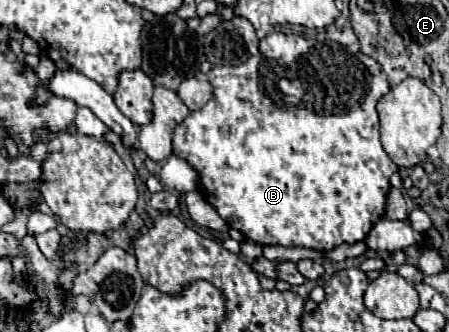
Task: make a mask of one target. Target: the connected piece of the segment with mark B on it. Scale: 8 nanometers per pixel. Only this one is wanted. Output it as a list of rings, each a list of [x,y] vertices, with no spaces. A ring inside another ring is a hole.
[[[273,32],[267,38],[261,40],[259,54],[249,58],[245,64],[239,66],[215,66],[207,74],[211,86],[213,86],[213,98],[197,112],[191,112],[177,128],[173,130],[173,154],[181,156],[201,176],[201,192],[207,198],[207,202],[219,212],[219,216],[235,230],[239,230],[245,238],[267,246],[267,244],[279,244],[279,246],[303,246],[311,250],[331,250],[343,242],[361,242],[373,228],[377,220],[383,218],[385,214],[385,202],[389,194],[389,178],[393,172],[397,172],[397,164],[389,160],[387,152],[381,146],[379,140],[379,118],[375,104],[377,100],[389,92],[389,82],[387,74],[383,72],[381,64],[361,52],[353,54],[345,46],[337,42],[317,42],[317,40],[305,40],[295,34],[283,34],[283,32]]]

